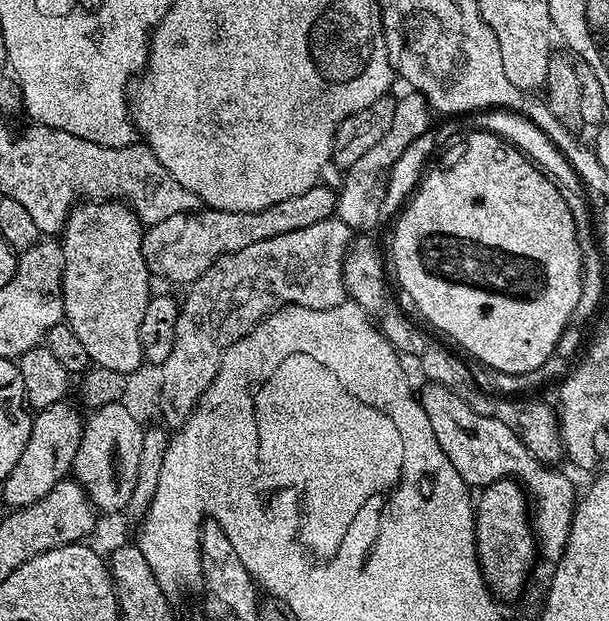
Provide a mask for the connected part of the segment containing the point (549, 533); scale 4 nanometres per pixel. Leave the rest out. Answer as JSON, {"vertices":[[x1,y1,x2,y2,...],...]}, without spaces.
{"vertices":[[425,382,423,386,424,388,419,388,418,391,420,404,422,409,426,409,430,429,434,429,434,438,438,440,442,453,446,453,446,457,450,457,450,465,454,465,454,469,458,469,458,477,462,477,462,481,466,481,469,488,472,489,489,487,499,479,515,479,531,500,530,518,536,536,539,558,541,560,549,559,549,564,555,565,566,549,566,541,570,541,570,525,574,521,578,502,578,491,576,495,575,485,562,472,556,471,560,469,547,463,539,463,530,453,530,449,526,449,526,445,520,439,520,432,511,422,503,423,496,415,474,413,474,409,470,409,470,405,466,405,466,401,462,401,462,397,458,397,458,393,446,389,446,385]]}

